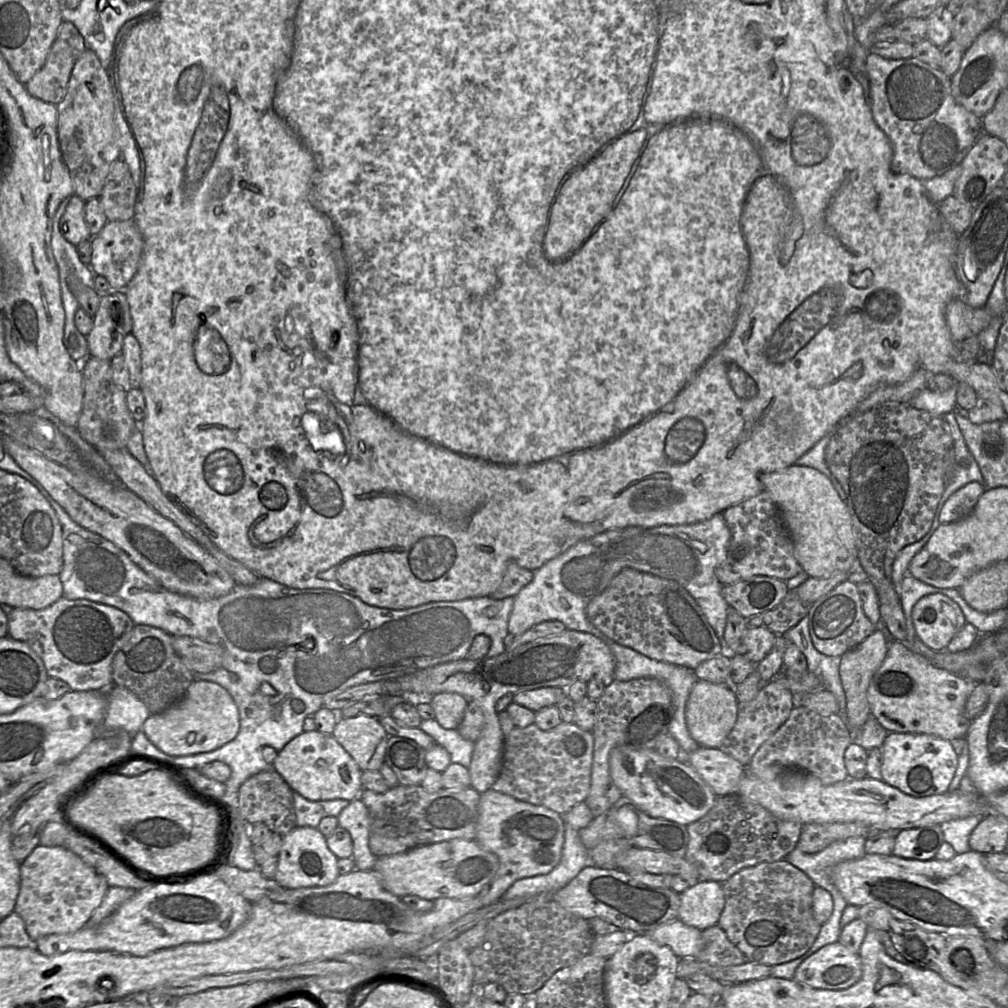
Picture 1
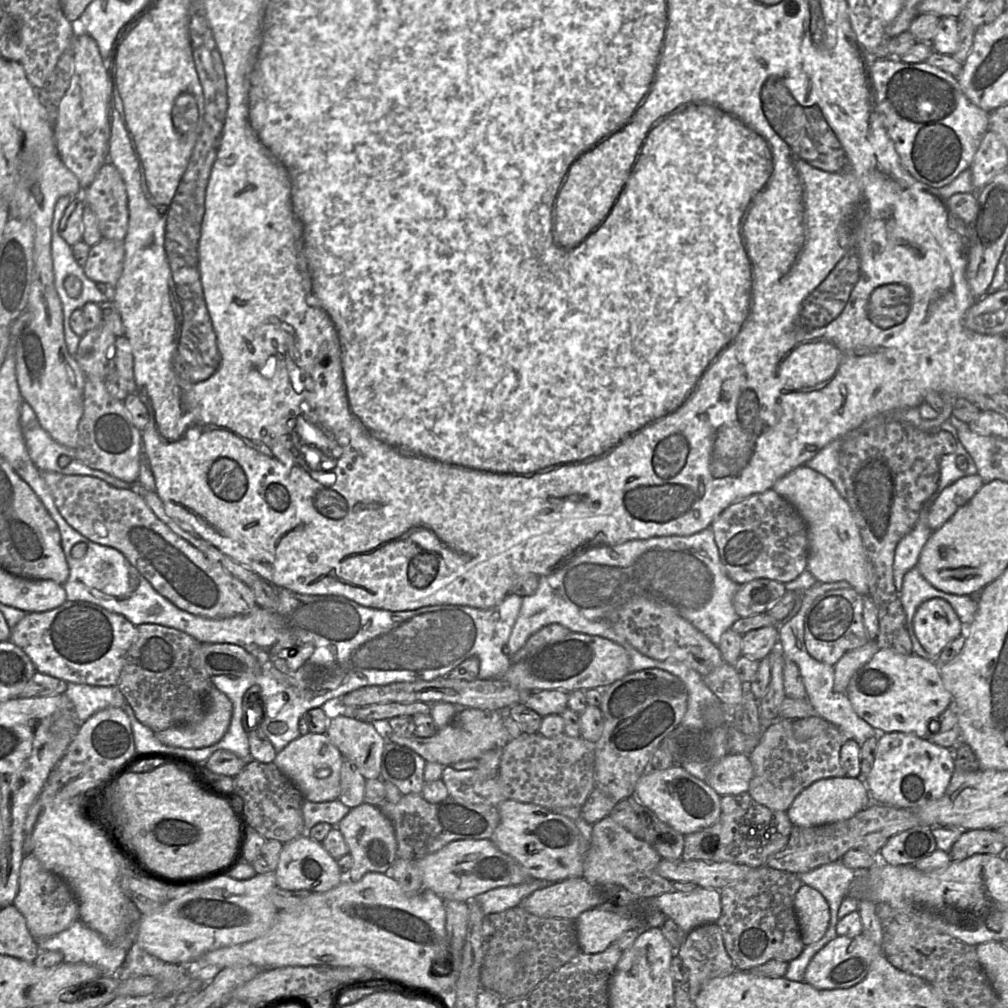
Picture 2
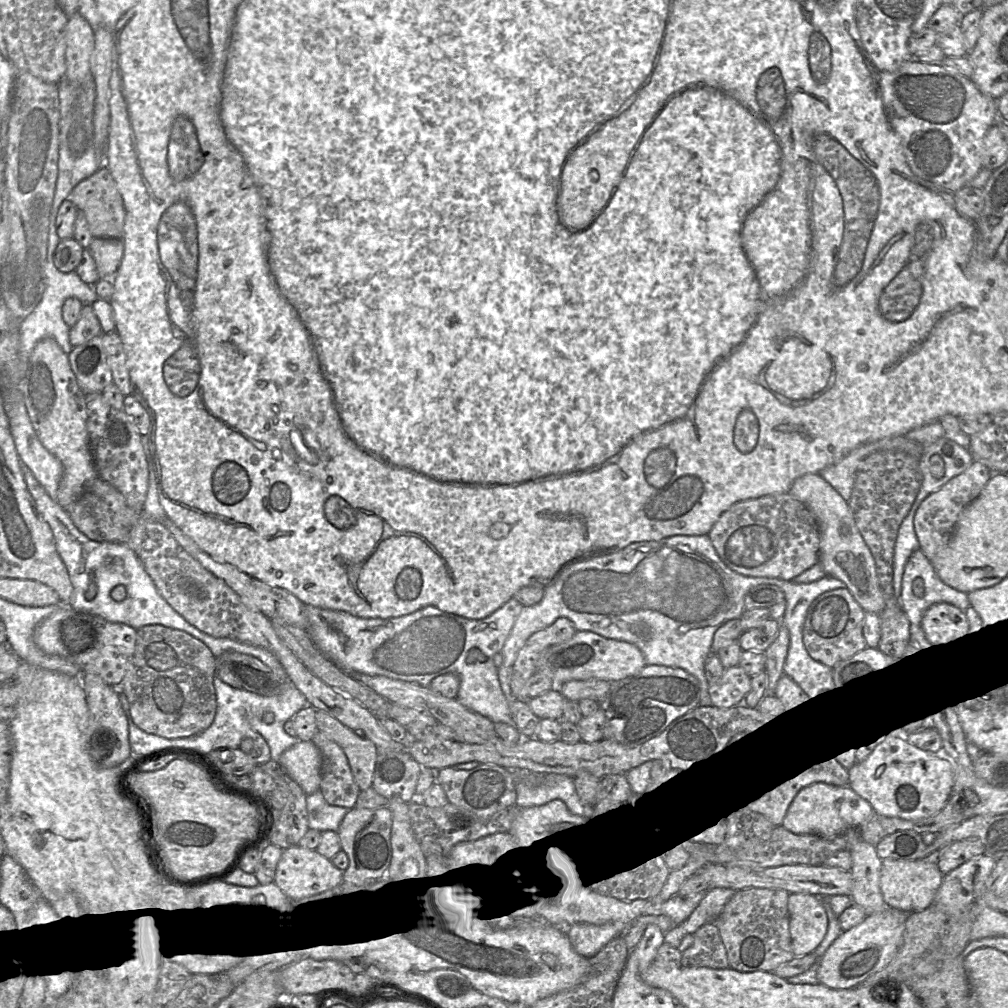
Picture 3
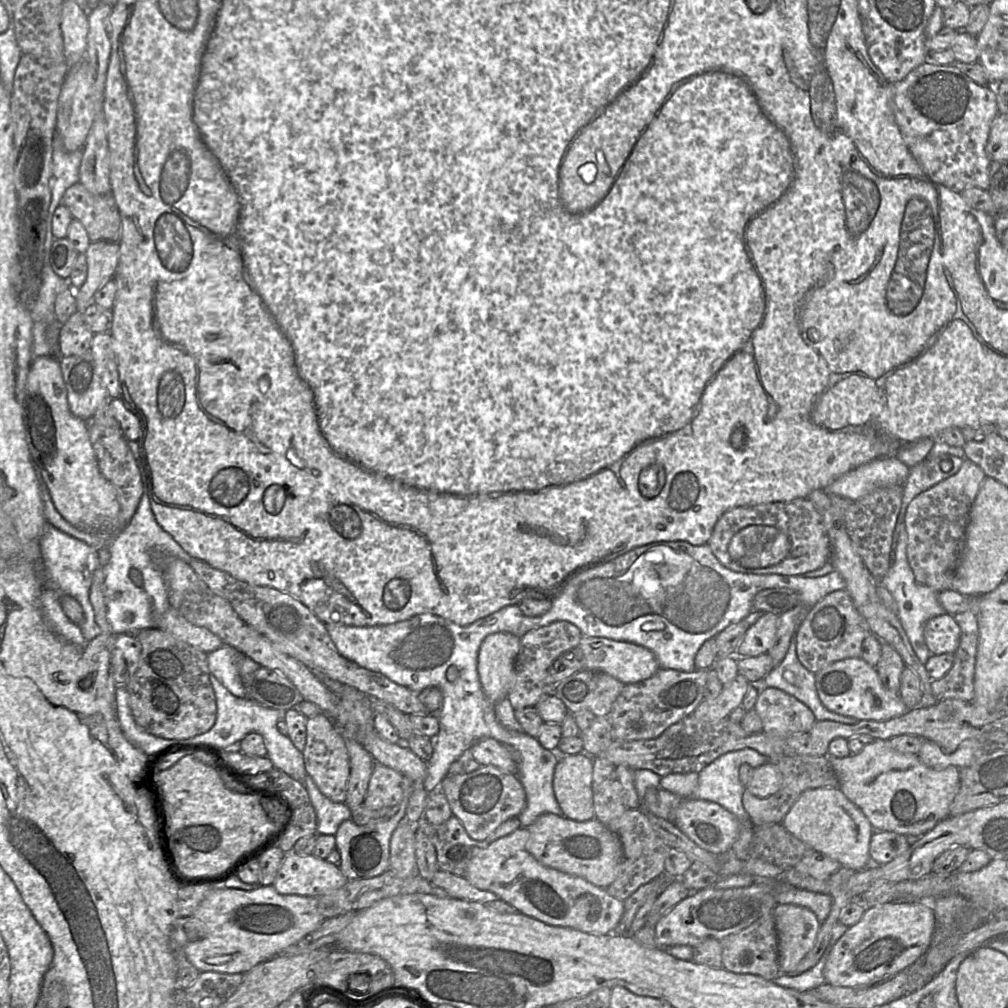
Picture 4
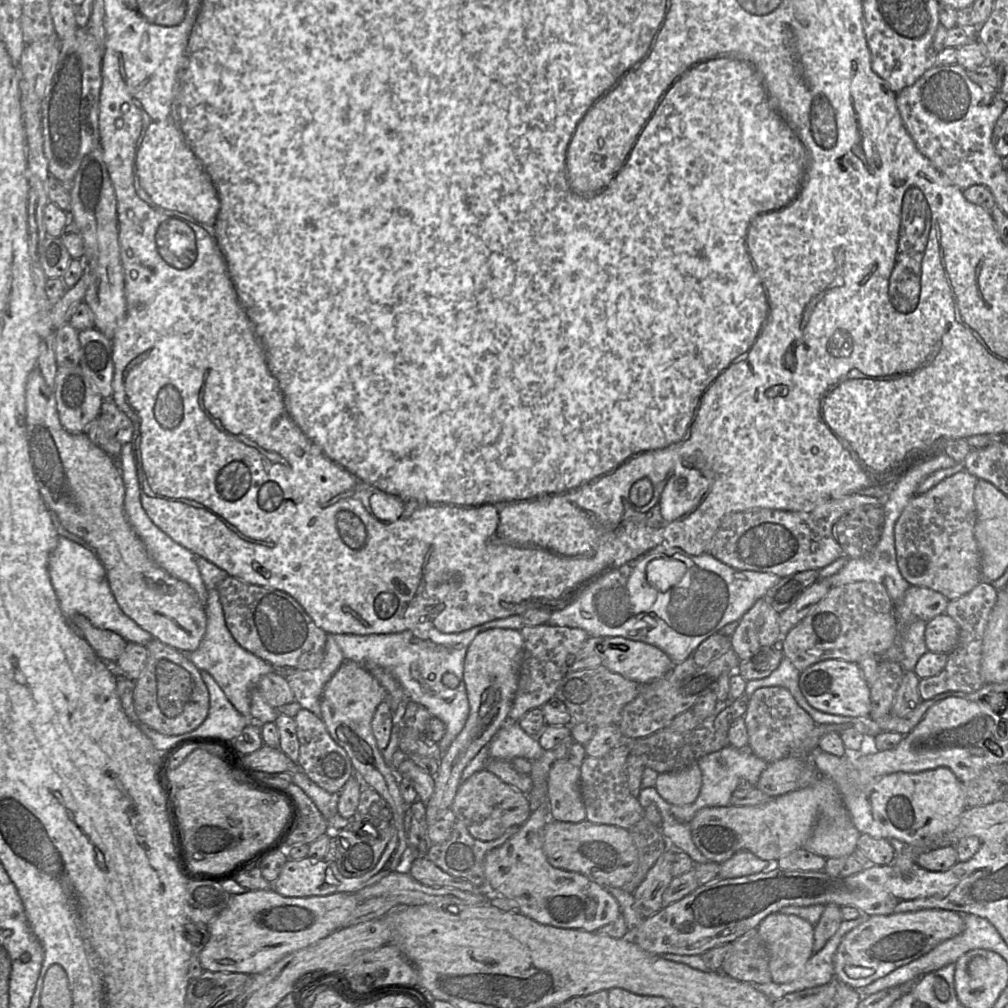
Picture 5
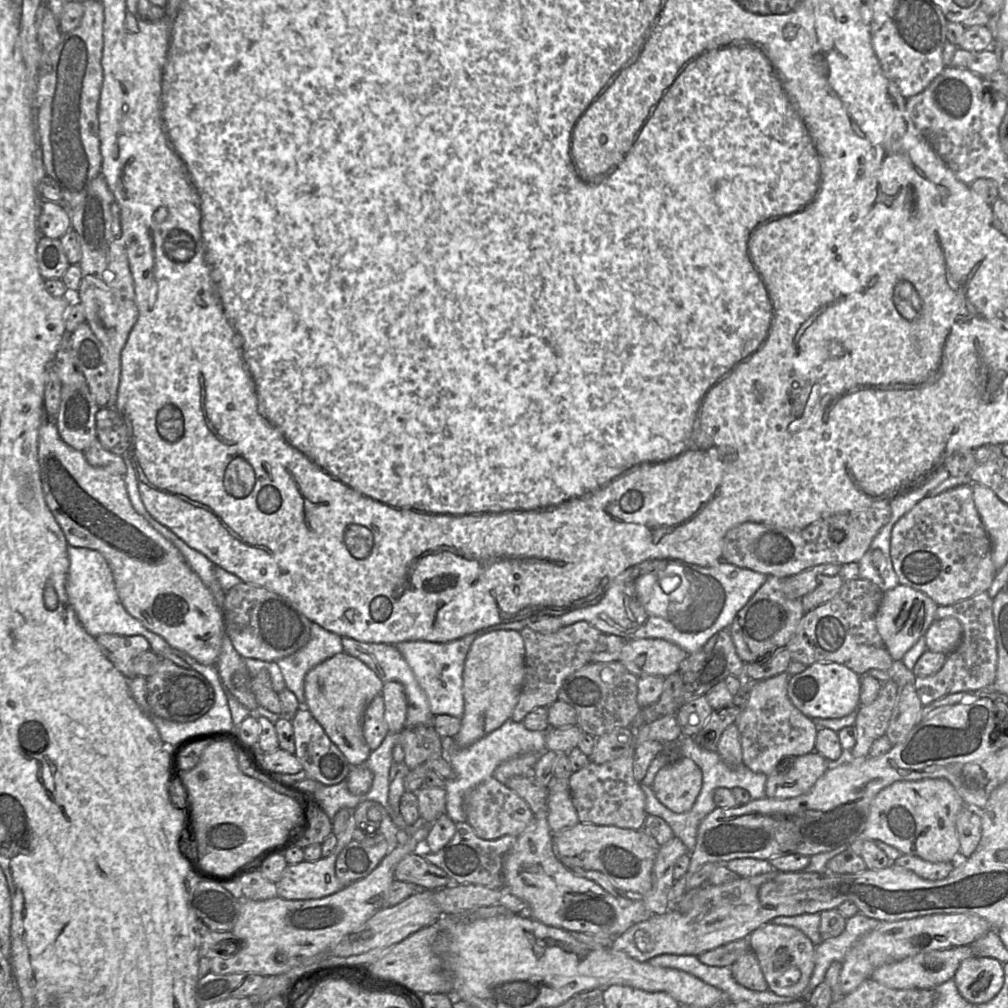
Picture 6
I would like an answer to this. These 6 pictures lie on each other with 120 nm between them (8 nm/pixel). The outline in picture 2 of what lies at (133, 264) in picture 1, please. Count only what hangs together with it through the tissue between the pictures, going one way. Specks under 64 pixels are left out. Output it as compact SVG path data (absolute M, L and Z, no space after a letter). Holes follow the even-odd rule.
M101 238L90 247L83 270L93 282L102 282L115 288L122 273L124 256L123 241Z

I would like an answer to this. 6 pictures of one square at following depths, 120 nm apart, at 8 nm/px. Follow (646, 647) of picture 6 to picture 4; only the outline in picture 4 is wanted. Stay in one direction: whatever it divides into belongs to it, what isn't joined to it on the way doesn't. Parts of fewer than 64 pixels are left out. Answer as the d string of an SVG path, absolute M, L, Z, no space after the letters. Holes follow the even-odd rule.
M582 636L579 644L573 648L573 651L576 651L577 658L582 659L583 669L607 673L624 684L646 680L659 669L659 663L653 652L644 646L632 642L605 637Z

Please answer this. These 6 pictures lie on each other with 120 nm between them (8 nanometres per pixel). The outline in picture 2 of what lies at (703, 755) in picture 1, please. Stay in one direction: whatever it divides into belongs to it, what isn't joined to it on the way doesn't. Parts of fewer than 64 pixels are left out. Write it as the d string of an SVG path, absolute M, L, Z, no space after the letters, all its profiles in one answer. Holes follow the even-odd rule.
M728 753L711 767L704 782L720 796L738 795L748 791L752 777L749 756Z

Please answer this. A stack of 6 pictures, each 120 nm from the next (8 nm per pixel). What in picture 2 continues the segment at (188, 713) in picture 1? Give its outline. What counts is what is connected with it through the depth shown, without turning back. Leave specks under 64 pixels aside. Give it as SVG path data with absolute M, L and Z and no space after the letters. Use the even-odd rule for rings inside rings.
M214 685L207 694L204 715L197 721L174 726L156 733L165 745L199 749L219 742L227 732L232 717L231 700Z

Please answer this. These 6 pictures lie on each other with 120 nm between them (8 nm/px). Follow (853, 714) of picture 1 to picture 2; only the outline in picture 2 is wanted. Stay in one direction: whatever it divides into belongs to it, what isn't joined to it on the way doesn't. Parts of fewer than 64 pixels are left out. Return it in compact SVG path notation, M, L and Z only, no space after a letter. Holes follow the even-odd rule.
M869 639L863 646L845 653L834 665L834 691L846 694L853 675L868 663L879 650L875 639Z

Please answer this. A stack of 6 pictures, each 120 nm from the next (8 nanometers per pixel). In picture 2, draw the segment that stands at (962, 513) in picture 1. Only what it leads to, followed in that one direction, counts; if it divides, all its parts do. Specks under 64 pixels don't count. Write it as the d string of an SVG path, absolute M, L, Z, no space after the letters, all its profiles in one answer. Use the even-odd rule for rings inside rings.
M974 474L962 477L944 488L929 510L930 529L935 531L942 527L960 507L972 499L983 484L982 478Z

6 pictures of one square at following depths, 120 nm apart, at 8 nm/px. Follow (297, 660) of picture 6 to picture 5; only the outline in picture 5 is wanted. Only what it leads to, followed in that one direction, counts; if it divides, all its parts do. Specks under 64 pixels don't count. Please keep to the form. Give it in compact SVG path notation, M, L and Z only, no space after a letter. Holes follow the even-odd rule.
M327 634L325 655L322 663L314 669L276 668L286 678L293 694L302 708L321 715L320 700L323 689L344 662L344 656L332 635Z

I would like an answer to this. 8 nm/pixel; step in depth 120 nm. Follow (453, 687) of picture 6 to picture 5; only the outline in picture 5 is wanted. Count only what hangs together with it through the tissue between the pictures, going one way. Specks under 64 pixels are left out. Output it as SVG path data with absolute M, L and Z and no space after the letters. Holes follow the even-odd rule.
M513 615L506 618L495 619L459 633L443 633L432 627L429 623L422 623L418 625L417 628L395 633L370 635L339 633L329 635L332 635L335 639L343 653L345 661L354 661L362 665L377 665L389 670L408 693L409 700L422 704L433 717L439 718L445 724L446 732L443 738L437 742L439 749L443 753L461 732L469 714L469 701L463 679L464 660L469 645L475 636L484 630L495 627L520 630L522 626L521 615ZM447 672L451 672L457 676L459 683L455 688L449 688L443 684L442 676Z

